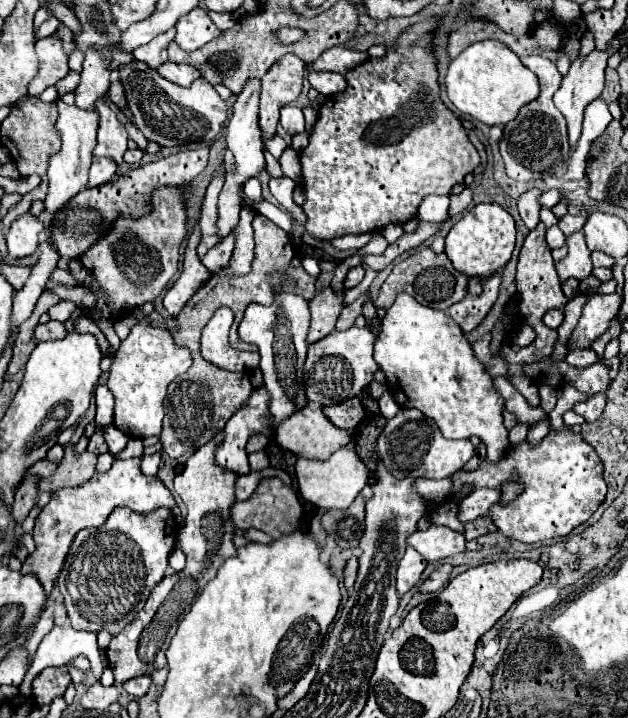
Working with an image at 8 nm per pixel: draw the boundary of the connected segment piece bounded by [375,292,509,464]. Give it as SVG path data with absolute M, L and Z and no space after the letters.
M399 294L393 306L381 320L381 332L375 342L375 362L387 376L387 388L401 408L417 408L425 416L433 418L445 438L469 438L479 436L487 449L487 460L497 464L509 448L507 428L503 426L503 398L493 388L491 376L485 372L483 364L475 358L471 344L463 336L461 328L441 310L419 304L409 294Z

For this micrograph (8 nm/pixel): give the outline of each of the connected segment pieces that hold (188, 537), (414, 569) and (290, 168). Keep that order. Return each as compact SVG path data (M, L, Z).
M217 434L211 442L197 448L197 452L185 462L185 470L175 476L175 492L181 496L181 500L187 506L187 518L185 526L179 530L177 546L187 556L185 570L165 576L151 592L145 608L135 616L135 620L125 626L125 630L115 636L105 650L109 668L115 674L115 682L123 684L131 678L153 674L155 670L163 668L167 664L165 650L169 646L171 636L177 630L177 624L185 610L191 606L195 596L201 592L201 588L215 578L217 568L225 562L225 556L235 554L233 546L233 530L235 526L229 520L229 508L235 502L233 496L233 484L237 474L223 470L215 464L213 450L221 442L221 434Z
M407 546L407 552L405 552L405 556L401 558L401 562L397 566L397 594L403 596L413 586L417 586L423 570L425 570L423 556L415 548Z
M287 148L283 152L283 156L279 158L279 164L281 164L281 170L285 176L293 178L297 184L301 184L301 164L299 164L299 154L293 150L293 148Z

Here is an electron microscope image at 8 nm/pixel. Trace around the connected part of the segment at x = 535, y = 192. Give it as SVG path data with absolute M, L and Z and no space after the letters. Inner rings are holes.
M531 188L531 190L527 190L527 192L517 200L521 220L525 222L525 226L527 226L529 230L533 230L533 228L539 224L539 210L541 210L539 196L541 196L541 194L543 194L543 190Z

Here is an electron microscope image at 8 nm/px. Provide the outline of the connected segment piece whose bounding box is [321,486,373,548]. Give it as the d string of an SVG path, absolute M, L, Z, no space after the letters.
M365 486L361 494L353 500L353 504L347 510L327 510L321 518L323 528L329 536L335 538L335 542L341 548L353 548L357 546L359 538L365 530L365 504L373 498L371 486Z

